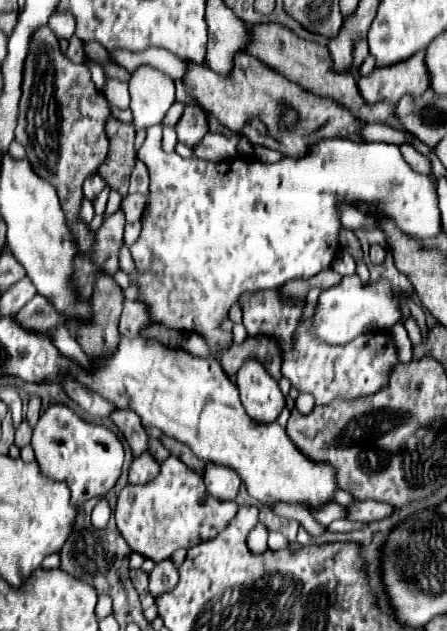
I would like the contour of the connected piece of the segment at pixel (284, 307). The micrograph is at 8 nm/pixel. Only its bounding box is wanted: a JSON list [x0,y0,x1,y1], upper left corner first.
[239,291,399,405]

